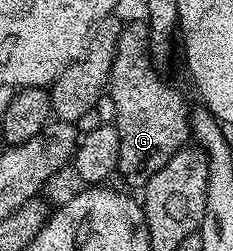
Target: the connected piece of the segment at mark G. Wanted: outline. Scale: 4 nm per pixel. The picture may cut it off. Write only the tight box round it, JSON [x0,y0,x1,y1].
[108,22,191,185]

